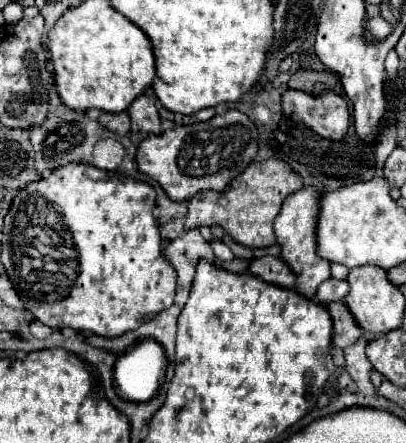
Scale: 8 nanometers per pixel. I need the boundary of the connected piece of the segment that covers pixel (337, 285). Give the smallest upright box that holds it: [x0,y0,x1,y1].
[315,279,347,303]

